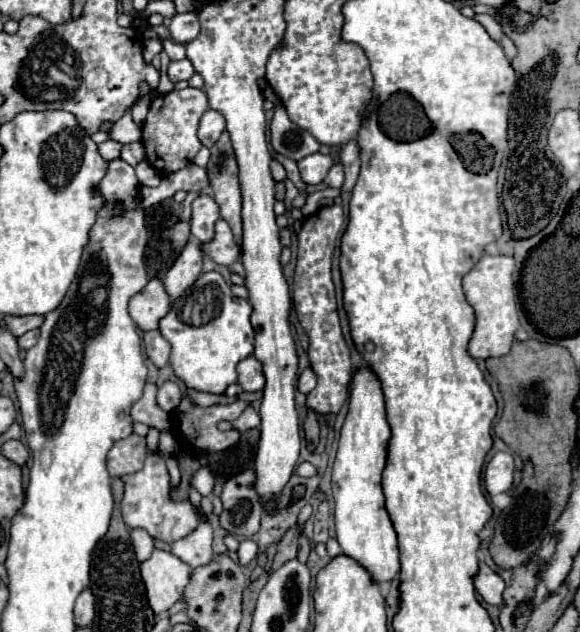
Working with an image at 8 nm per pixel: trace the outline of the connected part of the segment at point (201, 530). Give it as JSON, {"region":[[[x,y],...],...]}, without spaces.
{"region":[[[200,511],[196,531],[188,533],[186,537],[172,543],[172,553],[188,563],[190,567],[200,567],[210,563],[212,559],[212,525],[208,523],[206,515]]]}

